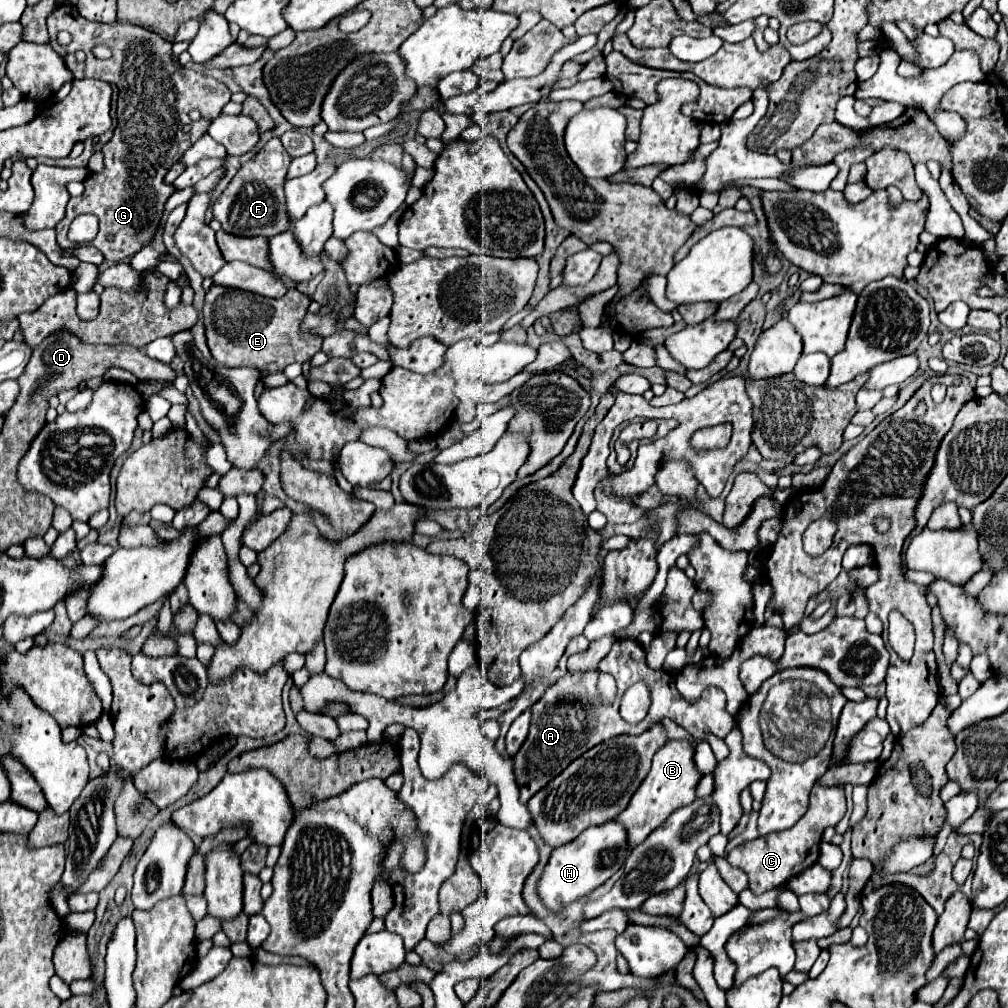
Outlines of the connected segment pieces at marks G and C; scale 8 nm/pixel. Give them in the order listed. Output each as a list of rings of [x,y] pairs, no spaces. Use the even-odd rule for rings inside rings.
[[[60,4],[52,16],[48,16],[48,32],[52,48],[64,58],[66,66],[72,70],[74,78],[100,78],[104,82],[116,84],[120,96],[124,96],[124,106],[118,106],[118,126],[108,144],[104,144],[104,172],[90,174],[84,180],[84,194],[78,198],[70,198],[64,220],[56,226],[58,244],[62,248],[72,246],[66,238],[68,224],[82,212],[94,214],[100,220],[100,230],[92,240],[106,260],[120,262],[140,252],[142,246],[150,242],[154,234],[166,198],[174,192],[170,184],[164,184],[166,172],[178,162],[184,152],[196,142],[196,136],[204,136],[208,132],[208,124],[220,114],[222,106],[230,102],[230,90],[218,80],[204,76],[192,68],[184,68],[174,58],[172,68],[172,42],[164,40],[152,30],[134,24],[100,24],[90,22],[80,12],[76,12],[74,4]],[[60,30],[68,30],[72,34],[72,42],[68,46],[60,46],[56,34]],[[104,44],[112,50],[112,58],[98,60],[92,54],[92,48]],[[76,52],[86,52],[86,62],[76,62]],[[130,52],[130,80],[124,76],[126,54]],[[190,112],[202,112],[198,122],[190,120]],[[192,124],[194,132],[184,134],[182,128]]]
[[[816,782],[812,788],[812,794],[810,794],[810,806],[808,806],[806,814],[792,828],[744,842],[744,844],[736,846],[734,850],[730,850],[726,854],[726,860],[732,866],[738,866],[748,874],[748,888],[754,894],[764,894],[764,892],[772,890],[774,886],[788,882],[792,876],[804,872],[806,868],[814,866],[818,862],[820,838],[822,838],[824,828],[836,826],[844,814],[846,814],[844,786],[820,786]]]

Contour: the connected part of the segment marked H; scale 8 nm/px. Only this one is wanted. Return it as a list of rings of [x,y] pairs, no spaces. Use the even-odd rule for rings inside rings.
[[[610,820],[596,828],[586,828],[576,840],[572,840],[572,844],[564,844],[552,850],[550,860],[536,886],[542,904],[558,912],[564,906],[576,902],[578,898],[588,896],[624,864],[626,852],[628,852],[626,830],[620,822]]]

